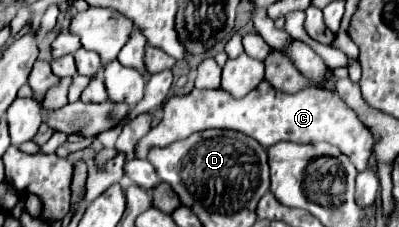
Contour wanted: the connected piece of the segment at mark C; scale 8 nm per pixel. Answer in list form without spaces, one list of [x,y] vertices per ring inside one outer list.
[[[263,80],[245,98],[233,98],[223,90],[197,90],[197,88],[193,88],[185,96],[177,94],[171,96],[163,104],[163,118],[159,120],[159,124],[137,142],[135,158],[147,158],[147,152],[153,146],[167,146],[175,140],[187,138],[189,134],[207,128],[225,128],[243,132],[261,142],[261,146],[265,148],[281,140],[299,144],[329,142],[337,146],[353,162],[357,172],[367,170],[369,158],[373,154],[373,138],[369,130],[359,122],[357,114],[337,94],[323,88],[309,88],[297,94],[283,94]]]

